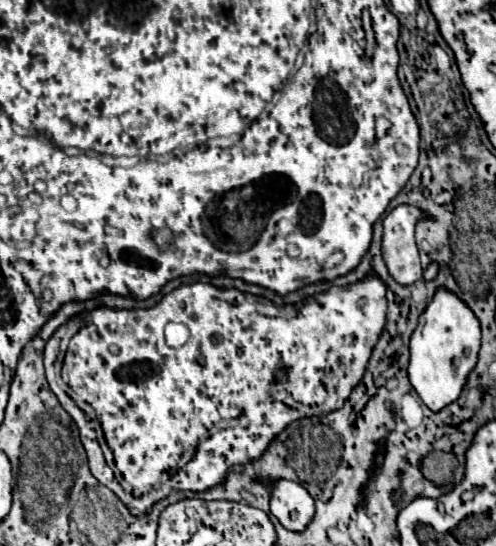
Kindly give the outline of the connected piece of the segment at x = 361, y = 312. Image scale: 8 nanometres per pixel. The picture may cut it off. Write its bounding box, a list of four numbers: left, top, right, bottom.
[45,273,387,515]

